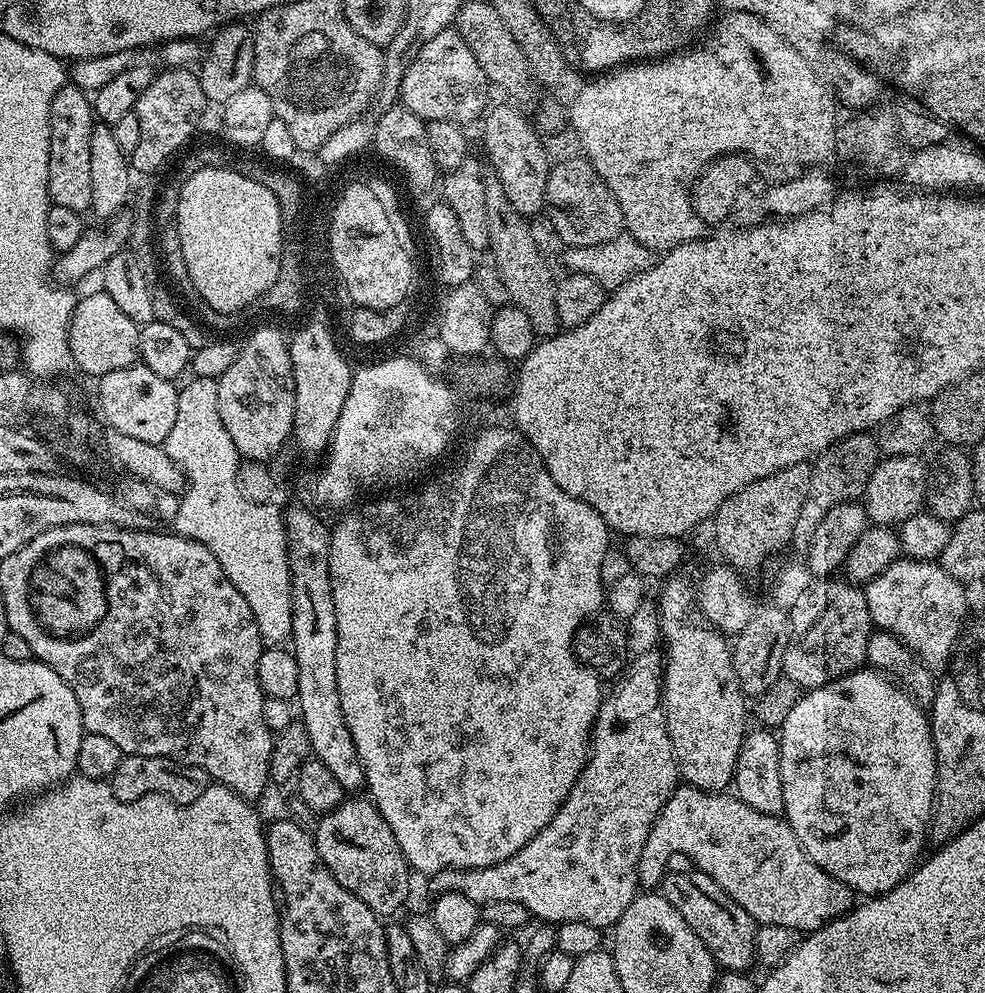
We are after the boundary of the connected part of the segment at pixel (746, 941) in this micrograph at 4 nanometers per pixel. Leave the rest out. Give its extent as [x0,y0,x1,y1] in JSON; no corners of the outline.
[662,870,758,973]

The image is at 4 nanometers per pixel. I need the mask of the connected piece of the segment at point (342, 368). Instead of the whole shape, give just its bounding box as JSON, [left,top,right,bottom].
[288,324,353,453]

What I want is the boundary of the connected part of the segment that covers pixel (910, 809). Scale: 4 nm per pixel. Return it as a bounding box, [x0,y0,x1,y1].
[778,670,936,897]

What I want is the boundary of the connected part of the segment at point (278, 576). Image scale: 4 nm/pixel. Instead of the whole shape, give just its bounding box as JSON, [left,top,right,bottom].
[174,376,292,646]

